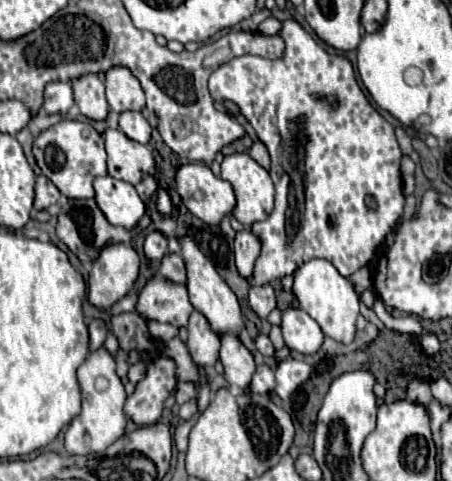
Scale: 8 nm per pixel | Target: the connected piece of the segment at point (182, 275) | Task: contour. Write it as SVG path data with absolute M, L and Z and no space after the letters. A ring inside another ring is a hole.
M166 254L160 260L160 276L168 282L174 284L184 284L186 282L186 268L184 268L184 260L180 254Z

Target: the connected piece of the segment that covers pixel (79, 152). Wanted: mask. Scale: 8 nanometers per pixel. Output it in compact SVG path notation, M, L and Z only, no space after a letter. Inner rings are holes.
M62 120L54 126L50 126L48 130L40 132L34 140L32 146L34 158L42 170L42 174L54 182L54 186L68 198L92 198L94 196L94 188L92 188L92 180L96 176L104 176L106 174L106 150L104 150L104 140L100 136L100 132L96 132L96 128L88 122L80 122L80 120ZM48 144L56 144L64 154L66 154L66 164L58 170L52 170L46 164L44 158L44 150Z

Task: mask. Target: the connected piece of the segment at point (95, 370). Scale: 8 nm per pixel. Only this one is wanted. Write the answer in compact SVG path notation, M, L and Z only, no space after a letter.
M104 346L86 356L82 366L78 368L78 382L82 388L82 412L70 422L66 430L64 448L68 454L82 454L82 456L104 452L114 440L118 440L124 434L126 428L126 416L122 412L126 392L116 374L116 362Z

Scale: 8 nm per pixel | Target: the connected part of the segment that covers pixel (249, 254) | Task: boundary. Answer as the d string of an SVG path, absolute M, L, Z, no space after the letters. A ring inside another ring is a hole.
M244 228L244 230L236 232L236 240L234 240L236 266L238 266L240 274L248 280L252 276L254 260L260 256L260 246L262 246L262 242L258 240L258 236L254 236L254 232L250 228Z

